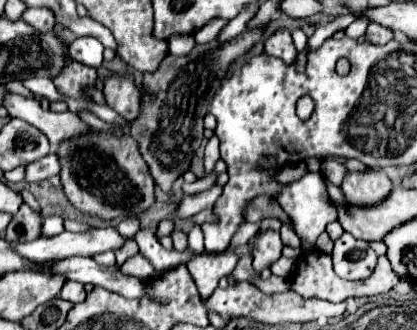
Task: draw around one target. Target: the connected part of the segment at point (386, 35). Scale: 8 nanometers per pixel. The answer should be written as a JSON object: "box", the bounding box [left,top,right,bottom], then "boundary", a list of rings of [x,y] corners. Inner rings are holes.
{"box":[368,23,394,45],"boundary":[[[376,23],[368,25],[368,35],[370,35],[370,41],[376,45],[384,45],[394,39],[394,33],[390,29],[384,29],[382,25],[376,25]]]}

